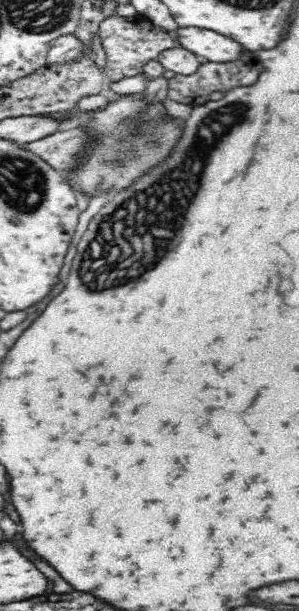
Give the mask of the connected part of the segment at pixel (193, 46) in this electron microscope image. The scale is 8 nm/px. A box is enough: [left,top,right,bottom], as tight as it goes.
[176,26,244,62]

